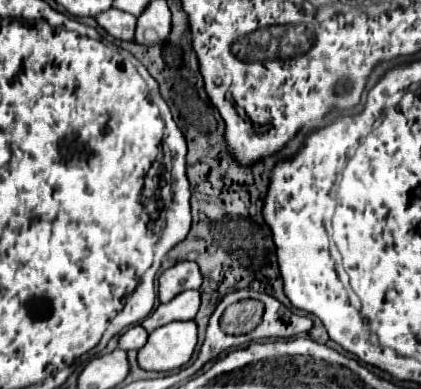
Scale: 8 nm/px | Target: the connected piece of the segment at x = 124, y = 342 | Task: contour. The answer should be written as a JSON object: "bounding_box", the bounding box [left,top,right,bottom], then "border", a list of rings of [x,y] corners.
{"bounding_box":[120,324,148,350],"border":[[[134,324],[122,334],[120,348],[124,348],[124,350],[140,350],[146,344],[146,340],[148,340],[148,332],[140,324]]]}

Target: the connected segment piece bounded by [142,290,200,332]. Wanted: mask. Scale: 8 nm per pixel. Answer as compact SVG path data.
M186 290L178 296L174 296L168 304L160 304L156 310L150 312L150 316L144 318L142 326L152 332L160 328L162 324L174 322L174 320L192 320L200 308L200 292L198 290Z

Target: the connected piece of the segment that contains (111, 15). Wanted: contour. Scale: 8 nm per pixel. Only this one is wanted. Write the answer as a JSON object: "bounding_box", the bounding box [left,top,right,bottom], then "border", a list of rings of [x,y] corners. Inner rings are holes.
{"bounding_box":[96,8,136,42],"border":[[[110,8],[106,10],[106,14],[98,14],[96,22],[114,38],[118,40],[126,40],[132,42],[134,40],[134,26],[136,26],[136,18],[132,14],[126,14],[122,10]]]}

